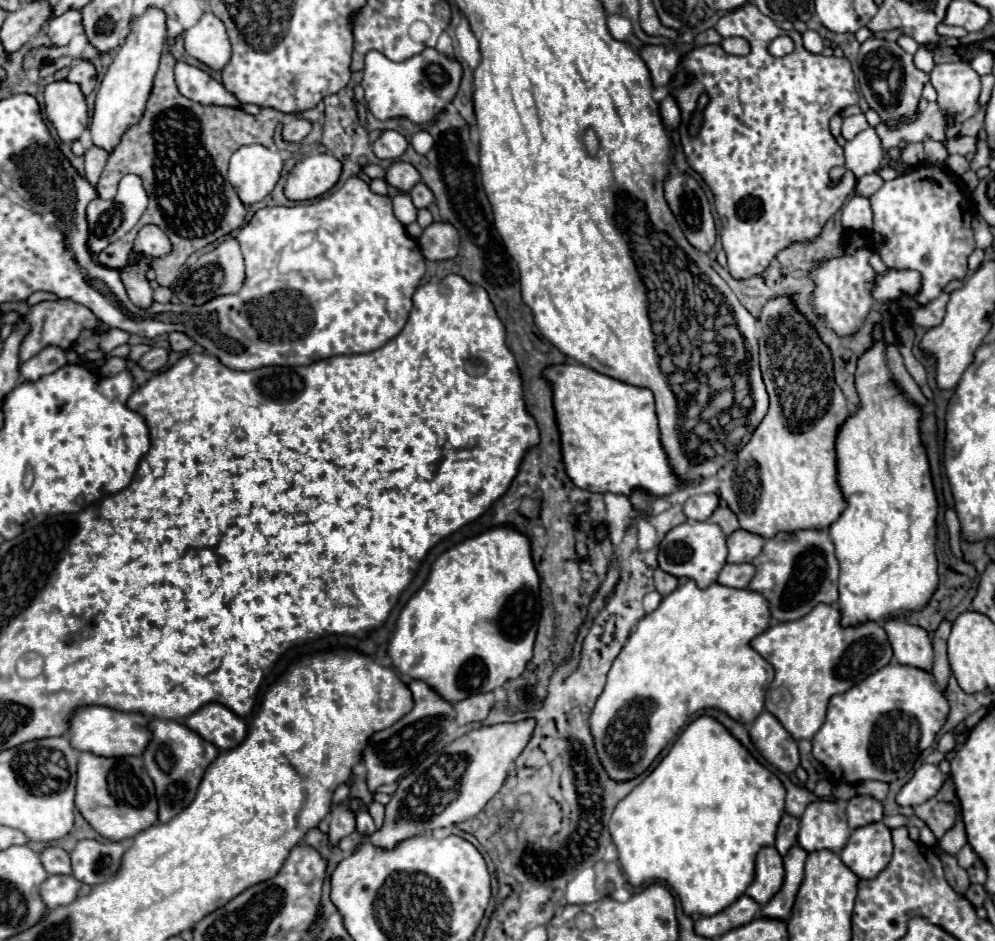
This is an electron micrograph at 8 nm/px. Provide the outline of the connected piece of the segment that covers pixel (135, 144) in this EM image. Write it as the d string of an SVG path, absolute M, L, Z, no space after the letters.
M162 54L148 98L148 110L126 136L126 158L108 158L100 182L96 184L100 198L112 198L124 174L140 174L144 178L144 188L150 198L148 210L134 230L98 254L98 262L108 268L126 266L138 230L144 224L158 224L172 242L172 254L152 266L160 286L170 286L178 278L180 266L192 252L242 226L246 210L228 182L228 160L242 146L262 144L268 148L274 144L274 128L284 118L284 114L272 108L264 108L258 116L252 116L228 106L198 104L178 92L172 76L174 64L172 54Z

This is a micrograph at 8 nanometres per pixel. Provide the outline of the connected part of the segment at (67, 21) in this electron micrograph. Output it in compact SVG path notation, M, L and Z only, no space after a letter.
M66 10L64 14L60 14L48 22L48 36L54 46L64 46L82 32L84 32L84 24L82 24L80 10Z

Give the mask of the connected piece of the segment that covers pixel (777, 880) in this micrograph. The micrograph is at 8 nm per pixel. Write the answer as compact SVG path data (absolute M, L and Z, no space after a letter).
M764 846L756 856L756 874L752 884L746 888L746 894L764 906L784 882L782 856L774 846Z

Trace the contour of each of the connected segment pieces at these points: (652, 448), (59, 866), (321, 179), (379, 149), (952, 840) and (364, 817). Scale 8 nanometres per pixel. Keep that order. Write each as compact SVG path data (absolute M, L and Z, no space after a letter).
M572 362L546 366L542 378L552 388L564 470L578 488L600 494L630 494L632 488L642 486L654 496L680 488L660 446L650 390L628 386Z
M50 846L40 854L42 866L48 874L70 874L70 854L58 846Z
M330 152L312 154L294 164L288 174L284 194L288 200L304 202L328 192L340 178L342 164Z
M384 130L380 134L380 138L372 144L372 150L378 158L388 158L388 160L396 160L398 156L402 156L400 152L400 144L402 144L402 152L406 150L406 138L396 132L396 130Z
M958 814L958 822L952 830L948 830L948 834L940 840L940 846L944 852L948 854L956 854L962 846L966 844L966 832L964 832L964 824L960 820L960 814Z
M358 812L356 814L356 828L358 828L358 832L362 832L366 836L372 834L372 830L376 830L376 826L374 826L374 822L372 822L368 812Z

